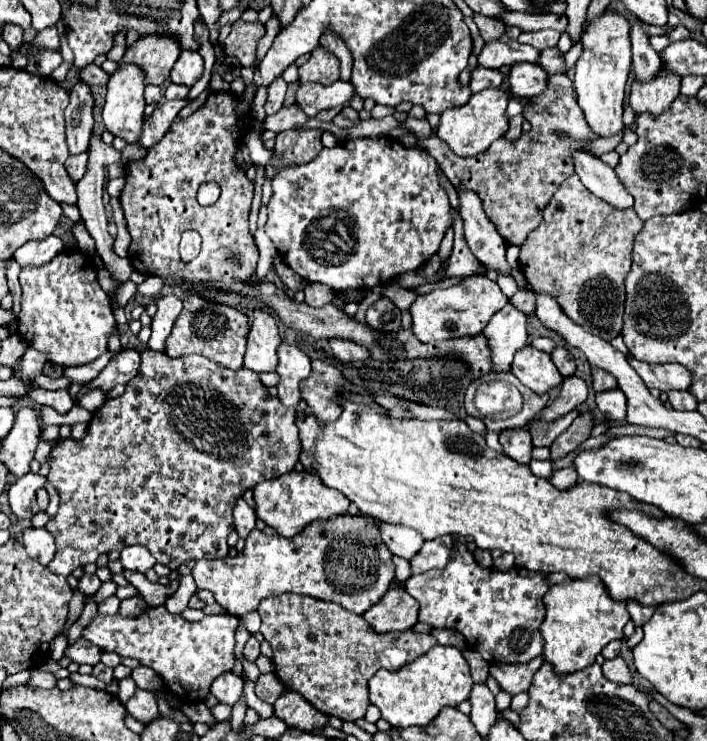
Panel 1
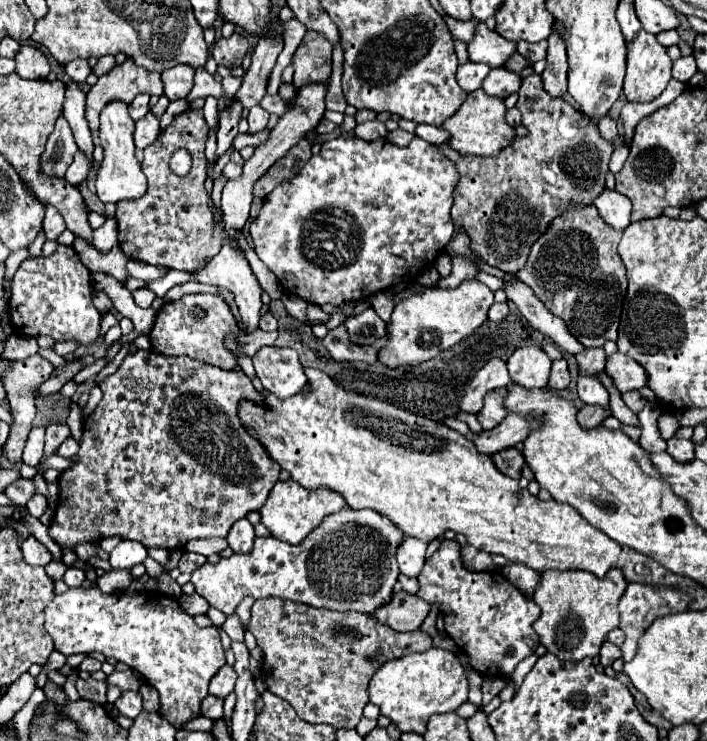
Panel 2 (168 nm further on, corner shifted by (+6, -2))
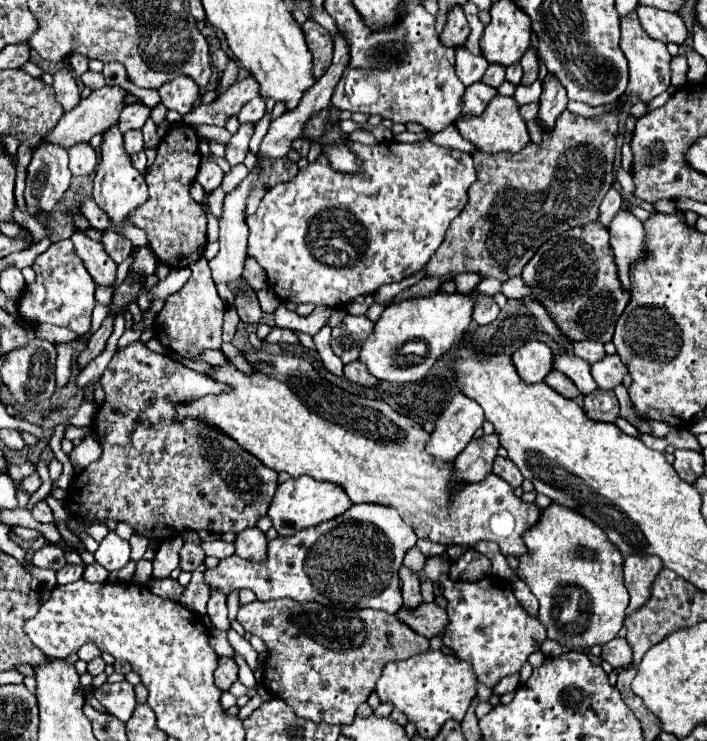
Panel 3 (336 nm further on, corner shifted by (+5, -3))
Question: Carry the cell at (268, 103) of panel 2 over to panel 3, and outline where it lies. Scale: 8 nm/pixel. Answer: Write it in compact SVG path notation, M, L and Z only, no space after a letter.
M258 96L258 98L250 100L250 102L240 110L238 120L240 120L240 124L244 124L244 122L258 122L264 114L266 114L266 104L264 104L264 98Z

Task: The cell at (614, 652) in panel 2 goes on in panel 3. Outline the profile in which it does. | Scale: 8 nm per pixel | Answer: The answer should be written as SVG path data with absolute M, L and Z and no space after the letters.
M614 638L608 644L602 646L602 660L606 660L612 668L620 668L632 662L632 652L630 646L626 644L624 638Z

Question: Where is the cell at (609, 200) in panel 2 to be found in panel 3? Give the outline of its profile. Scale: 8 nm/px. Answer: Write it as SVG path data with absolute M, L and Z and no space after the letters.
M620 210L612 222L610 222L610 246L616 256L618 264L618 276L622 280L622 286L630 286L628 268L630 264L644 258L644 226L642 222L628 210Z

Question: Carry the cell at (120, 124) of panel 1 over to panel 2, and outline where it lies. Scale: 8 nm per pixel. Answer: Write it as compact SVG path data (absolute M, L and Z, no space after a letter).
M121 101L107 103L107 107L101 111L101 129L99 129L99 139L101 139L101 147L103 147L103 161L101 161L97 177L95 177L97 197L103 203L119 203L123 199L139 199L147 191L147 179L141 171L139 161L135 159L133 131L135 131L135 121L129 117L127 105Z

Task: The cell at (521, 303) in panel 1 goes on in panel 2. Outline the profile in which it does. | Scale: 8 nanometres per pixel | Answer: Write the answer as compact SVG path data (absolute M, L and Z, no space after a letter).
M493 303L493 307L487 311L489 321L501 321L507 315L507 303Z

